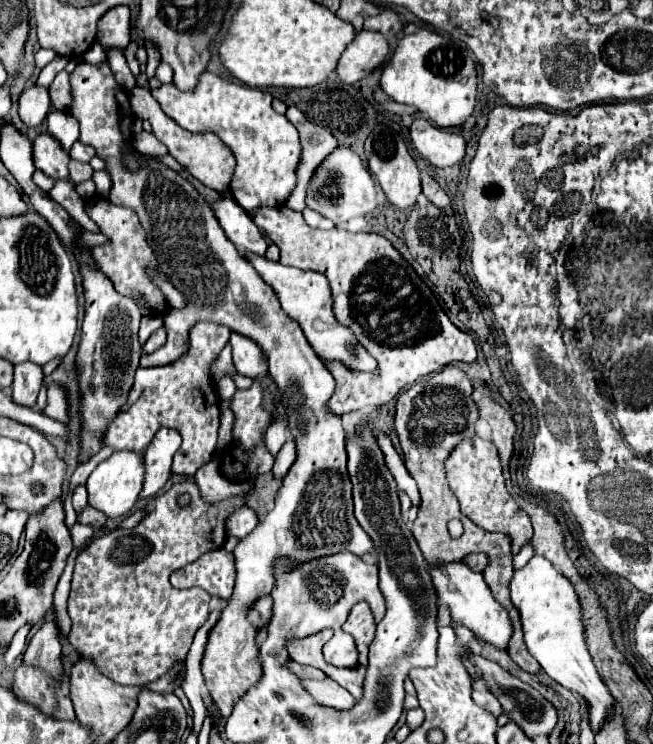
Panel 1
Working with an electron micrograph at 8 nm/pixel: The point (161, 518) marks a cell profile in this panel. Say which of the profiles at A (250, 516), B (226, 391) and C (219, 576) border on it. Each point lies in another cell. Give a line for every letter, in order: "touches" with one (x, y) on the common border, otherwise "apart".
A: touches (229, 515)
B: apart
C: touches (184, 566)

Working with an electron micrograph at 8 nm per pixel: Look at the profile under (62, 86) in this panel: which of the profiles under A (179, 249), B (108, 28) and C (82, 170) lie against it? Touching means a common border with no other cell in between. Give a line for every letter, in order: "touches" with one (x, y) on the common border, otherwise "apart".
A: touches (69, 92)
B: apart
C: apart

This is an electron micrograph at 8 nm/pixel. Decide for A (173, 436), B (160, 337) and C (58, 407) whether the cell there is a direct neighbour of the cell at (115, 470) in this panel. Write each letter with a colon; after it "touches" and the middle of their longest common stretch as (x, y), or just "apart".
A: touches (143, 476)
B: apart
C: apart

